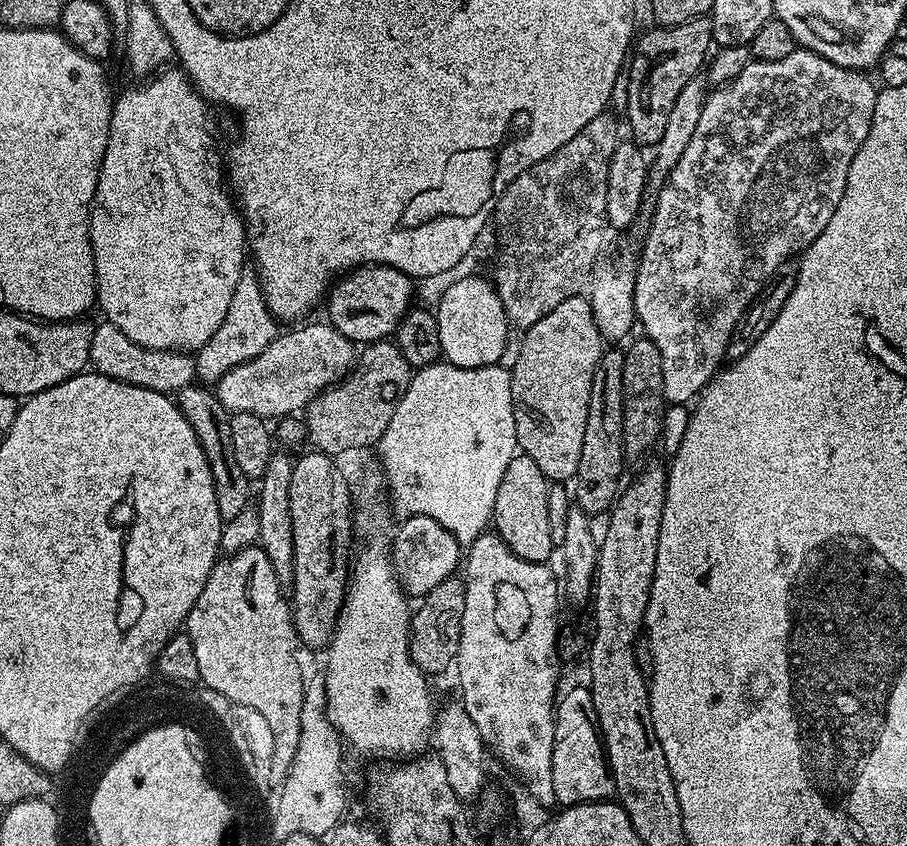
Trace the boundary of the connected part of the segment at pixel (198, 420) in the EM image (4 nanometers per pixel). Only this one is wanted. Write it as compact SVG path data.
M196 382L188 384L181 392L175 393L174 399L182 410L186 422L194 426L194 434L198 434L198 442L202 442L202 450L210 462L221 521L238 517L238 514L250 507L254 488L246 478L246 474L242 474L234 454L234 445L230 438L230 413L222 406L222 402L211 387L201 386Z

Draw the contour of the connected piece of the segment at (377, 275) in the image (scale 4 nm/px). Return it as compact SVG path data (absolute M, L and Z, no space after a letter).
M366 264L363 268L353 268L333 283L326 297L327 323L333 324L347 340L360 346L391 337L408 309L413 307L412 284L413 277L397 268L387 268L385 264Z

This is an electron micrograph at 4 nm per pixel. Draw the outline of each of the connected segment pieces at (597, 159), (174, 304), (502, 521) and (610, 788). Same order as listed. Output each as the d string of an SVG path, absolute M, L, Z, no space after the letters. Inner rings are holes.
M601 114L594 122L586 122L566 146L554 150L550 158L527 168L502 194L496 204L494 228L500 239L500 253L496 256L496 276L494 283L496 293L502 298L506 310L509 329L517 333L527 332L538 318L546 318L558 302L577 295L580 288L593 275L597 267L596 255L604 244L606 233L606 174L610 170L610 158L614 150L622 143L622 136L616 129L617 117L612 114Z
M169 66L143 82L136 82L121 96L119 93L112 106L112 128L108 131L106 154L102 158L88 222L88 236L92 239L96 267L96 304L104 311L103 319L107 323L118 326L118 330L122 330L130 342L138 342L138 346L146 346L150 350L197 353L222 325L239 276L246 269L244 218L240 215L233 193L226 187L226 164L221 153L220 156L216 153L216 124L212 121L211 111L213 109L208 101L196 91L188 75L176 66Z
M517 454L502 474L502 486L498 486L496 505L492 511L494 531L506 542L506 546L518 558L535 564L548 564L551 561L554 541L550 534L548 517L548 490L550 481L538 470L534 458Z
M591 687L572 688L559 697L555 705L553 782L556 803L599 804L615 797L616 787L612 771L608 769L608 753L604 750L604 737L600 735L598 710L594 710Z

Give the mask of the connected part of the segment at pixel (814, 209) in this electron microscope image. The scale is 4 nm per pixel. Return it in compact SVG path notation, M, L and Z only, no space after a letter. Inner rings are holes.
M797 47L796 51L786 54L786 58L778 58L778 62L753 59L737 77L728 83L721 83L715 89L717 92L713 96L711 93L705 99L702 118L698 118L698 127L694 130L694 138L690 138L690 146L682 150L682 158L678 158L667 182L655 197L656 213L652 216L644 249L638 252L634 282L636 318L639 327L644 327L643 335L653 340L658 346L658 354L662 354L662 386L665 401L669 405L684 404L687 400L692 402L699 397L721 367L734 330L742 323L744 313L752 307L768 279L776 273L778 266L811 246L814 238L818 238L818 234L826 230L826 222L830 222L834 210L838 210L838 202L842 202L842 194L846 190L846 174L850 170L850 162L854 162L858 146L866 142L866 134L870 134L870 122L874 118L878 88L864 76L867 75L863 71L834 66L834 62L808 51L807 48Z

